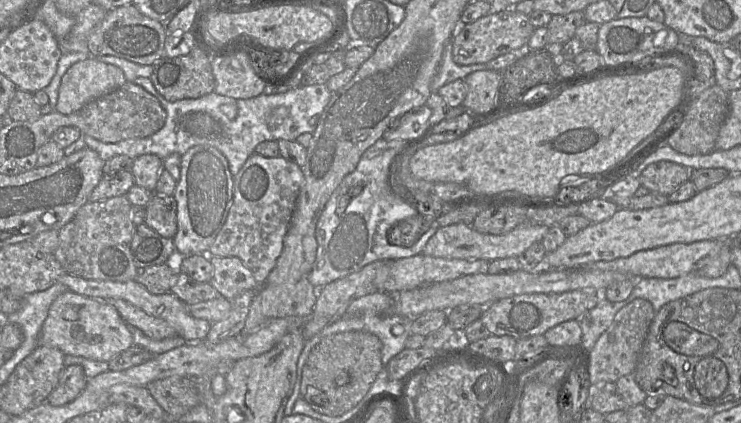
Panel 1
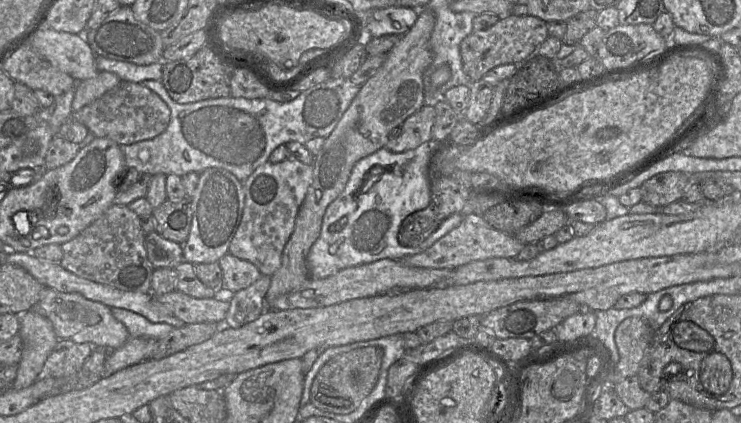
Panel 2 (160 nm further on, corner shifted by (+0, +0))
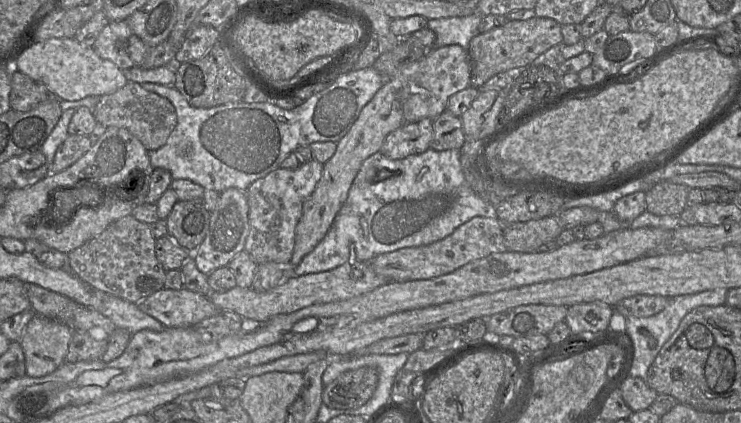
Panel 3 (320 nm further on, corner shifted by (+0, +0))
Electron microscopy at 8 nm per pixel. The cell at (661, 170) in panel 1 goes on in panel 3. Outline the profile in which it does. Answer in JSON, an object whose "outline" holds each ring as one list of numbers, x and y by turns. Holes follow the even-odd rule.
{"outline":[[660,181,648,188,646,211,657,216,680,215,687,207,689,187,671,181]]}

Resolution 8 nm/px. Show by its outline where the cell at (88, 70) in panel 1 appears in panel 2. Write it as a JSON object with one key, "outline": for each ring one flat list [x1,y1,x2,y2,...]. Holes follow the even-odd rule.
{"outline":[[100,71,94,78,77,82,72,110,79,111,119,86,121,82,122,80,115,73,107,71]]}

